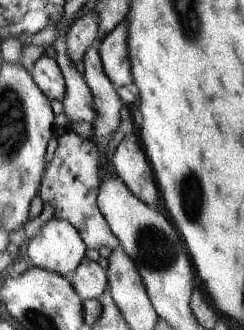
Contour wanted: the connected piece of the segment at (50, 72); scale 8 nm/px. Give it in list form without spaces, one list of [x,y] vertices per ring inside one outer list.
[[[42,55],[36,62],[32,72],[33,81],[50,99],[63,101],[66,96],[66,83],[60,67],[55,59]]]

